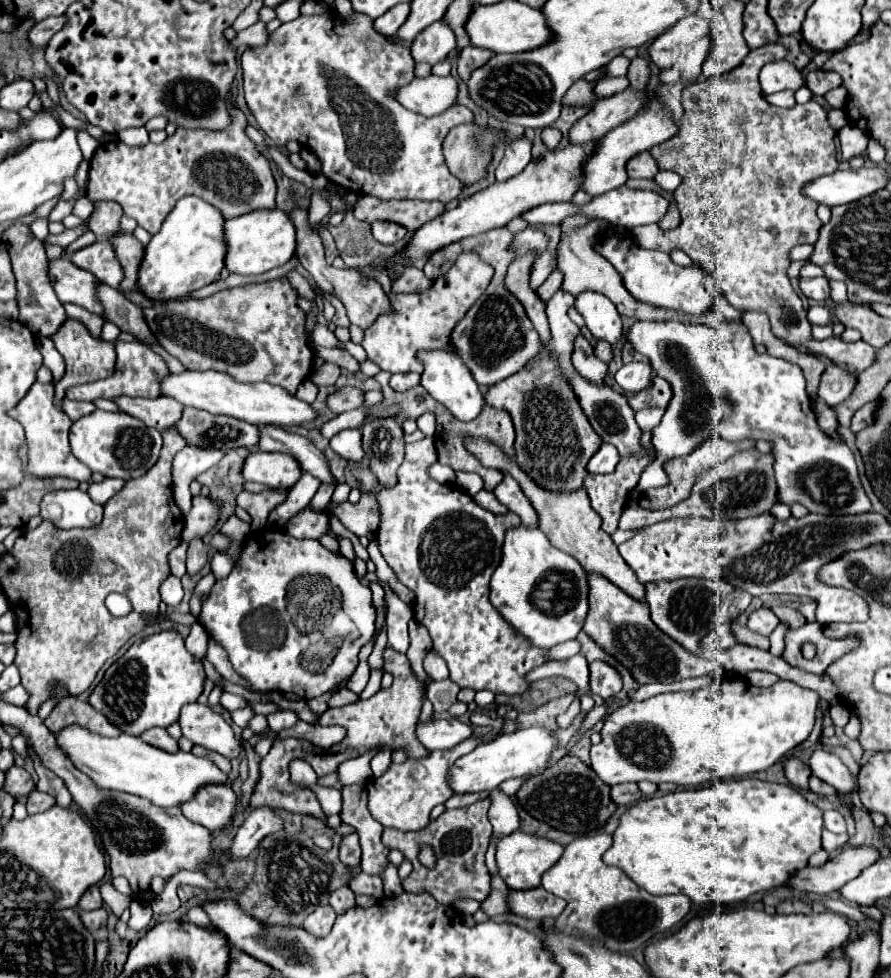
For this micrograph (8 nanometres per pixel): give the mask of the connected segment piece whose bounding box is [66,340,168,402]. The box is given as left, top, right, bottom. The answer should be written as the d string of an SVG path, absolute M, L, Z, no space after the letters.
M116 340L116 368L110 378L96 380L90 384L80 384L66 390L66 398L70 400L86 400L92 402L96 398L116 398L116 396L132 396L132 398L158 398L160 396L160 376L166 376L166 362L154 354L148 346L140 342L122 342Z

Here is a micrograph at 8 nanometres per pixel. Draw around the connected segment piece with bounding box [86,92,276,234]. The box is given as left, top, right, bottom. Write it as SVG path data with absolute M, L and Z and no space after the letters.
M228 92L228 112L232 124L220 132L178 128L162 144L150 142L134 148L120 140L110 140L98 146L90 158L86 198L92 202L118 202L124 214L134 218L150 234L160 230L174 204L188 194L216 206L226 218L276 206L276 182L270 164L256 150L256 144L246 138L244 128L248 120L232 106L232 92Z

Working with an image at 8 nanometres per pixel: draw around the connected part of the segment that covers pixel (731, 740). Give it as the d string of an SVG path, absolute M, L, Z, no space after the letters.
M734 676L694 692L626 702L606 716L602 740L590 750L592 770L608 786L640 780L692 786L762 772L810 736L818 700L816 692L788 680L758 688Z

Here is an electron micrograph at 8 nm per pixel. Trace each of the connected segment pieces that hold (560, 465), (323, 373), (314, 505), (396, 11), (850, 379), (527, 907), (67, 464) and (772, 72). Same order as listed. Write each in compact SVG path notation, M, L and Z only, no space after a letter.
M534 252L518 256L508 268L506 286L526 308L528 318L532 320L536 332L540 334L542 348L532 358L532 362L524 366L520 372L490 386L488 392L484 394L484 400L488 406L506 410L512 416L512 424L516 428L514 450L516 450L518 466L528 476L532 476L540 486L548 490L570 492L570 490L582 488L584 476L588 474L586 464L596 454L602 440L594 432L594 428L588 424L588 418L584 416L584 410L580 408L576 394L572 392L572 388L568 388L568 380L564 380L564 372L560 372L560 364L556 364L554 356L548 356L550 328L544 312L546 304L530 288L530 270L532 270L534 258L536 258Z
M324 364L310 376L310 380L318 386L332 386L338 376L340 376L340 368L336 368L334 364Z
M321 484L320 488L314 495L310 502L310 506L315 511L324 511L328 508L328 502L330 501L334 492L335 485Z
M398 4L396 8L390 8L384 16L374 20L374 28L376 32L384 34L384 36L394 36L398 32L398 28L406 22L410 14L410 4Z
M828 364L822 374L818 396L824 398L826 404L830 404L834 408L836 404L842 404L852 394L854 384L856 384L856 378L846 368Z
M542 886L532 888L532 890L512 890L508 896L510 902L510 910L518 916L524 918L532 918L538 922L546 922L546 920L556 920L560 916L560 912L566 908L564 900L544 892Z
M34 382L28 394L18 402L12 410L12 418L16 418L26 432L28 440L28 470L38 478L54 478L54 476L68 476L80 482L90 480L92 472L72 454L68 432L72 420L54 404L54 384L40 384Z
M768 62L760 70L760 86L762 92L774 94L782 90L798 90L804 86L804 78L800 70L790 62Z

